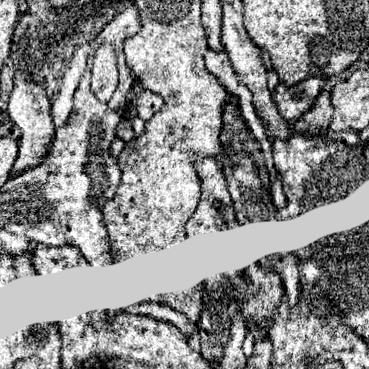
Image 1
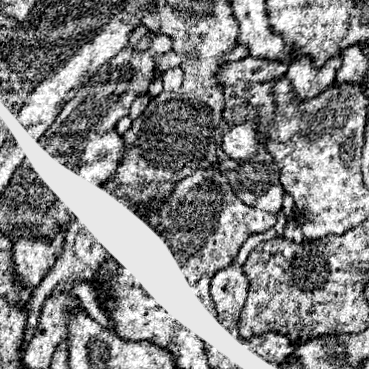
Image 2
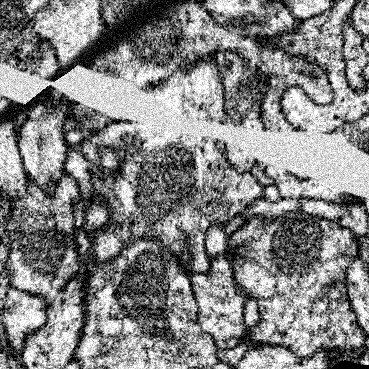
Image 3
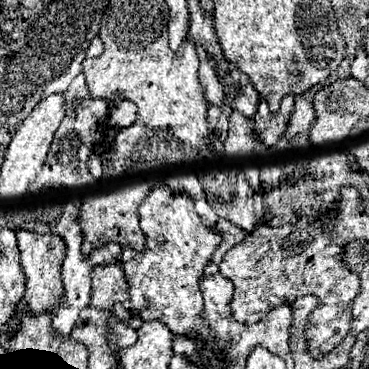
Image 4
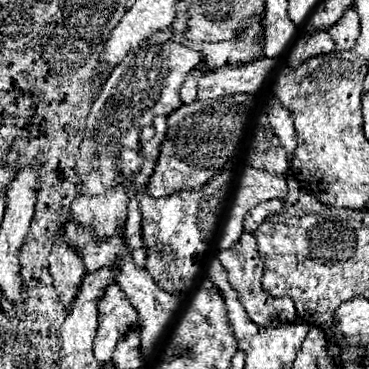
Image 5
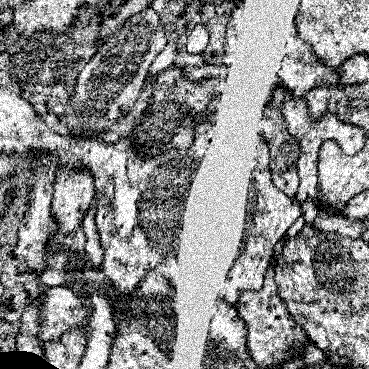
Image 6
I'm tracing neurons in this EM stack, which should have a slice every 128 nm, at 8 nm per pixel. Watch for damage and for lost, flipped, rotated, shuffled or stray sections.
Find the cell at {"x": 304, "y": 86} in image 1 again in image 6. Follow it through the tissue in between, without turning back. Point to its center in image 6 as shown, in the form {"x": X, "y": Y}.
{"x": 360, "y": 68}

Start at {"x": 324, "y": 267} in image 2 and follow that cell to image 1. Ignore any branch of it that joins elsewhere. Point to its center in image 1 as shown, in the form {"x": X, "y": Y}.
{"x": 311, "y": 334}

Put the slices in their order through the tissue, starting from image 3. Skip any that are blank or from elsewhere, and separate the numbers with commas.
3, 6, 5, 2, 4, 1

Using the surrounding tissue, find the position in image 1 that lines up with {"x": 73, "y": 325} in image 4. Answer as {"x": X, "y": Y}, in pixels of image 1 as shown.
{"x": 107, "y": 363}

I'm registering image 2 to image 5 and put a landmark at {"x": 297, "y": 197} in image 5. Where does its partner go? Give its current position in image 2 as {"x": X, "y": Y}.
{"x": 289, "y": 216}

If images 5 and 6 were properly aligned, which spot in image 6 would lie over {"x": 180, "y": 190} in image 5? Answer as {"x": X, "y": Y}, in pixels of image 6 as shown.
{"x": 129, "y": 195}

